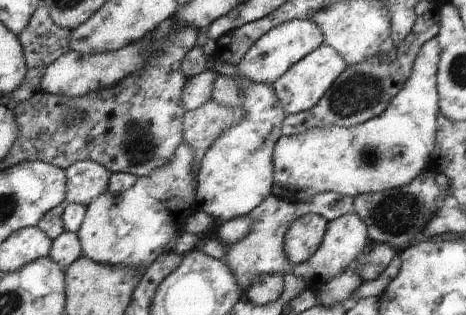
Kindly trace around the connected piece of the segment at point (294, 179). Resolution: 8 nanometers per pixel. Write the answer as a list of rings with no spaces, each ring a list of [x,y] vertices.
[[[436,38],[425,42],[416,56],[412,74],[404,88],[392,98],[388,108],[379,117],[371,118],[351,127],[312,128],[297,135],[282,135],[275,144],[273,154],[274,184],[271,194],[288,202],[306,201],[322,192],[335,192],[355,198],[361,194],[374,194],[410,184],[429,165],[438,136],[439,98],[437,70],[440,62],[440,44]]]

